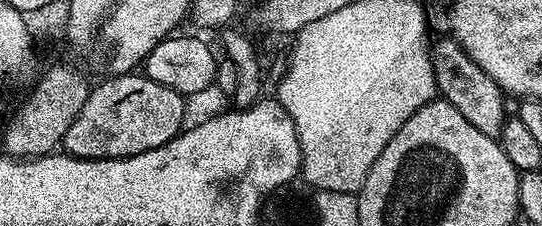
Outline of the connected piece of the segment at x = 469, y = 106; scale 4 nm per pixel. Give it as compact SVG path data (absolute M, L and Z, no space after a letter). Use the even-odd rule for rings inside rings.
M454 37L446 38L434 40L431 48L431 64L438 94L449 105L453 105L453 109L457 109L457 113L461 113L461 117L465 117L469 125L481 129L485 137L498 139L509 118L507 107L503 104L505 93L497 85L497 81L493 81L493 77L489 77L489 73L485 73L485 69L481 69L481 65L477 65L477 61L469 57L469 53L465 53L463 46Z

